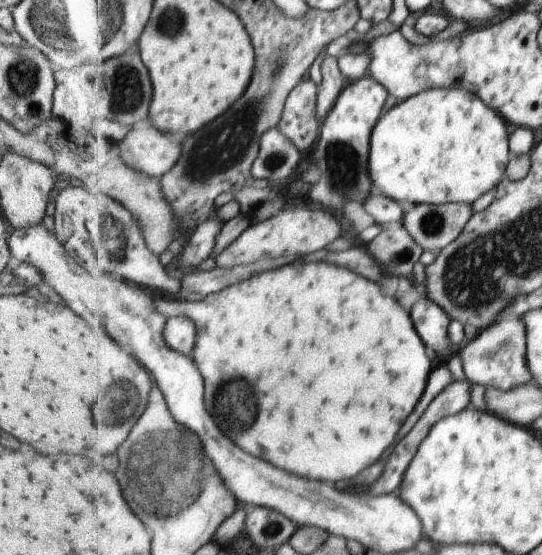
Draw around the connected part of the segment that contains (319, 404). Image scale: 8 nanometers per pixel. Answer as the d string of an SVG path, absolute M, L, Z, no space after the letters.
M286 261L277 269L263 271L239 284L206 296L203 300L185 302L181 299L167 300L167 297L155 298L153 306L165 318L186 316L194 320L198 326L199 341L191 358L204 376L206 407L218 426L221 426L221 430L227 436L235 434L233 440L245 449L245 452L259 456L277 468L283 468L287 472L311 480L327 480L327 483L343 482L357 476L367 466L375 464L383 456L383 452L387 452L395 444L403 422L411 416L417 402L421 400L434 369L431 362L433 356L417 332L415 320L411 320L409 312L397 302L397 298L383 294L377 281L372 281L353 269L327 261Z

